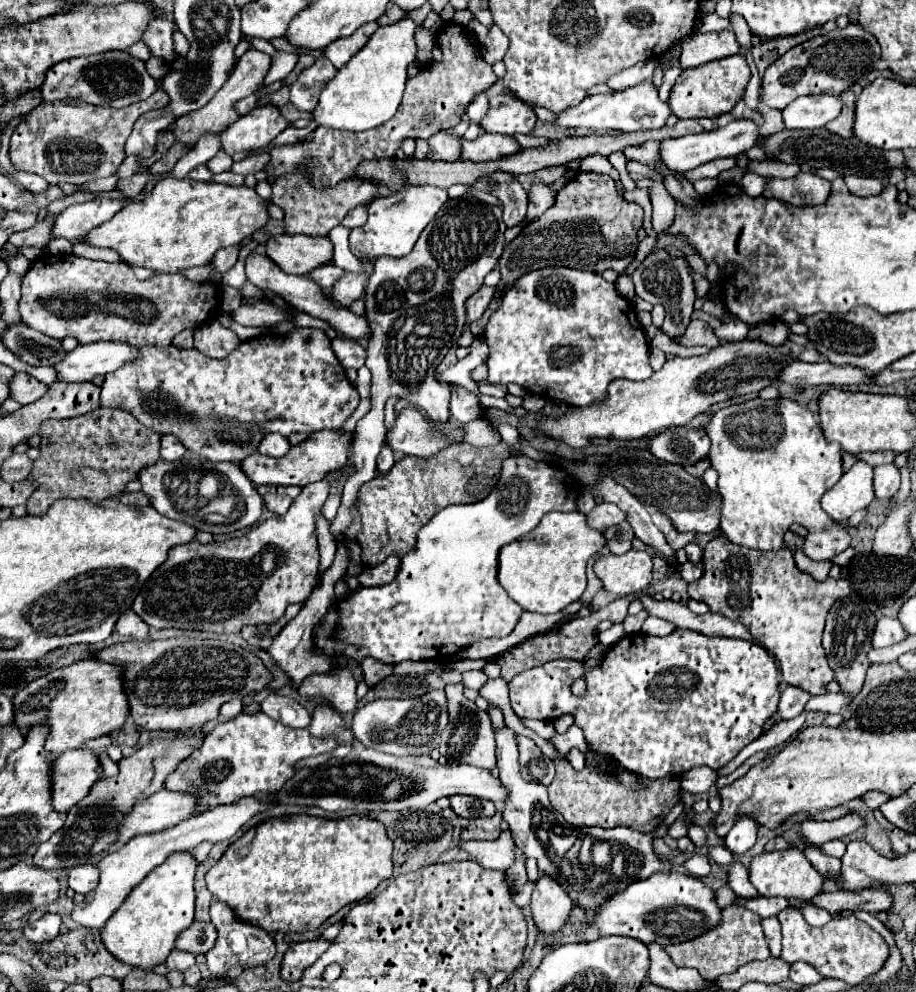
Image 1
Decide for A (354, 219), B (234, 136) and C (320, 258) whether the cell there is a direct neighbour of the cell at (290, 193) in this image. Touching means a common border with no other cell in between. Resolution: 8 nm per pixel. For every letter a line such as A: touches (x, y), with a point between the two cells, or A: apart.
A: touches (351, 209)
B: apart
C: touches (306, 235)

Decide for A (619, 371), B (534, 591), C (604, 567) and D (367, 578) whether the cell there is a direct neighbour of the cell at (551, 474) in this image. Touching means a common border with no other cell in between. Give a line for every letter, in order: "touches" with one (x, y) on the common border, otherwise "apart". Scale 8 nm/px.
A: apart
B: touches (513, 541)
C: apart
D: touches (385, 583)

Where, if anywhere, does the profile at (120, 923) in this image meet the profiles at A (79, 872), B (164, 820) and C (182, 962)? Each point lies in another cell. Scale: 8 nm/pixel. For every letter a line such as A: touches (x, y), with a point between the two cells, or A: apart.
A: apart
B: apart
C: touches (168, 954)

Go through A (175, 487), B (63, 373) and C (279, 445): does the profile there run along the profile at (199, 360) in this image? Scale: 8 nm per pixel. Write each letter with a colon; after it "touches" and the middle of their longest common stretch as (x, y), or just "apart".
A: touches (215, 461)
B: touches (124, 362)
C: touches (266, 434)

